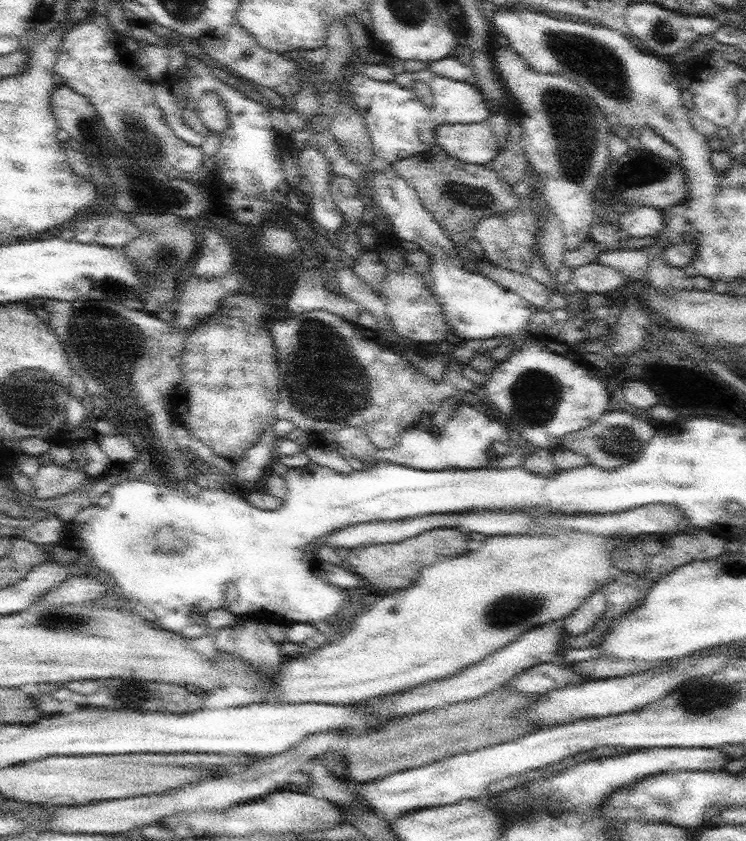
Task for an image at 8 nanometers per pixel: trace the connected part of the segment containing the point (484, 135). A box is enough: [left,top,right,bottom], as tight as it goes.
[435,116,499,165]

